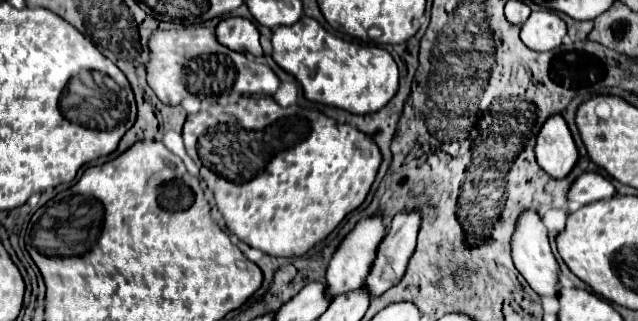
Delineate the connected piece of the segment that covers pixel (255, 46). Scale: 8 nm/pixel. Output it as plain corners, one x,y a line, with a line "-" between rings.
228,16
216,28
218,42
236,52
248,52
252,56
262,56
258,28
252,20

